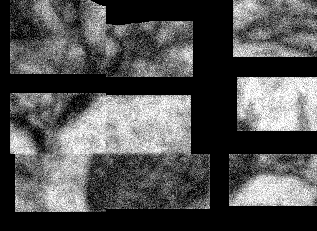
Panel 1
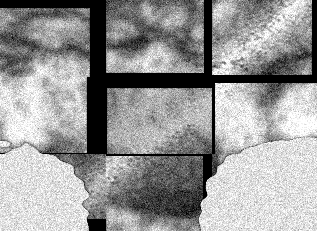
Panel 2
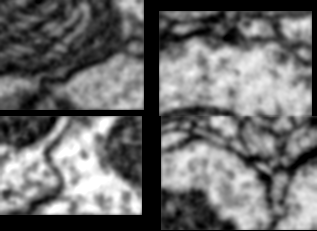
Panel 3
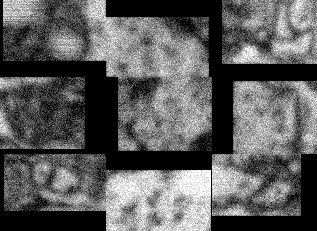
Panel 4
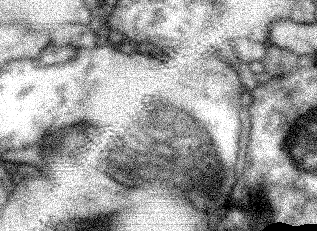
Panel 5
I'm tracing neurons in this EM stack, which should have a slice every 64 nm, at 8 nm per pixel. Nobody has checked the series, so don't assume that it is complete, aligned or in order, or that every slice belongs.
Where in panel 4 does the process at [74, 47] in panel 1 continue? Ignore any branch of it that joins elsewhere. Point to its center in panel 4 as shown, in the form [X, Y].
[282, 28]

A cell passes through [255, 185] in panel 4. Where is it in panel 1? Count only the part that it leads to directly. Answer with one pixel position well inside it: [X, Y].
[238, 15]

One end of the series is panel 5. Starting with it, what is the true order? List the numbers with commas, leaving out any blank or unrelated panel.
5, 3, 1, 2, 4

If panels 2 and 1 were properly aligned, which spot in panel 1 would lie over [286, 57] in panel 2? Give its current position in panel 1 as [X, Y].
[18, 118]

